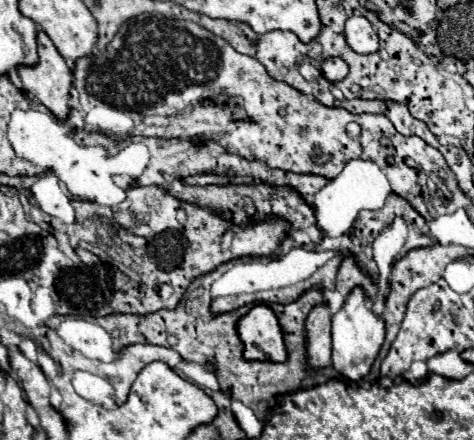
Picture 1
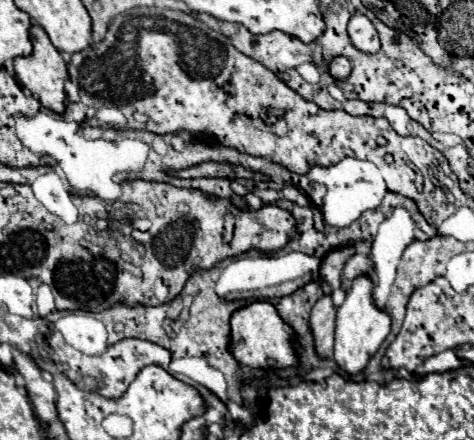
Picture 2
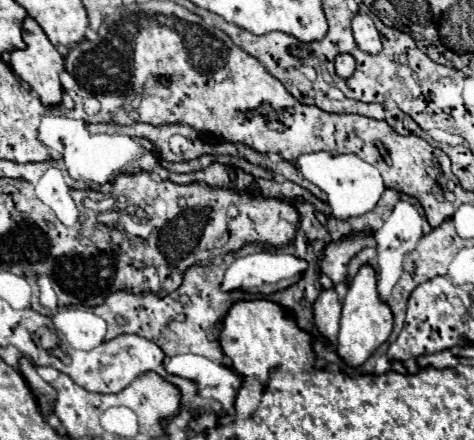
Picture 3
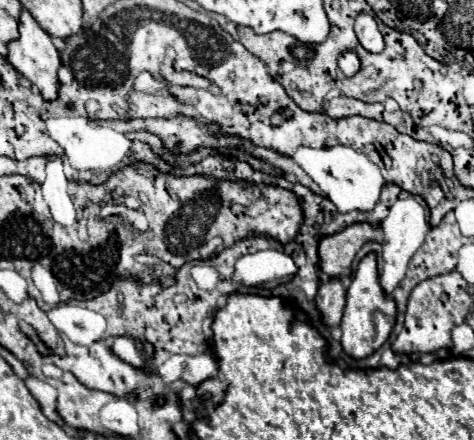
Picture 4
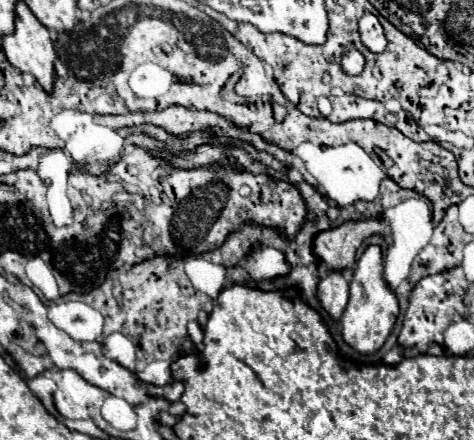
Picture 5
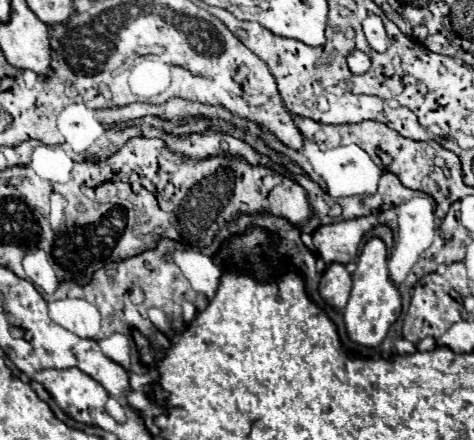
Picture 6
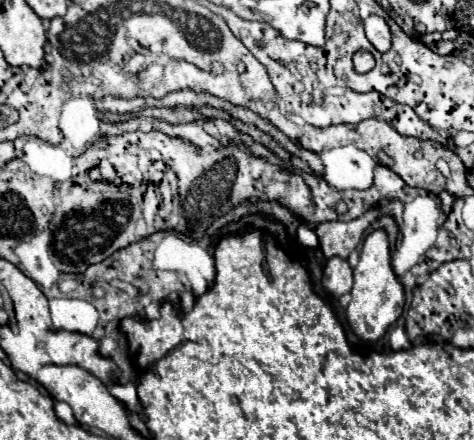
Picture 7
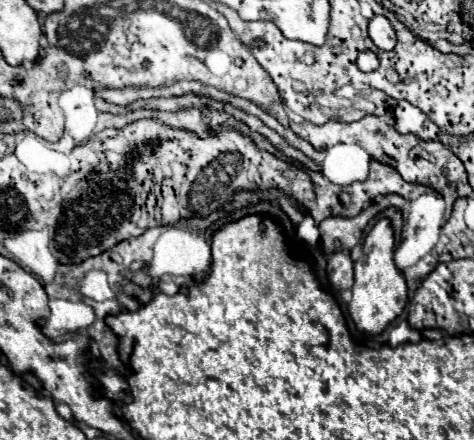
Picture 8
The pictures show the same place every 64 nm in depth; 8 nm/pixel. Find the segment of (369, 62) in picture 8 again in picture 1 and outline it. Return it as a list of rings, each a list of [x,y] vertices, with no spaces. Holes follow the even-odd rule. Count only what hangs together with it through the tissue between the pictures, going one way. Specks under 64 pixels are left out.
[[[328,58],[322,62],[320,66],[320,74],[328,80],[328,82],[338,82],[344,80],[348,74],[348,64],[344,64],[344,60],[340,58]]]

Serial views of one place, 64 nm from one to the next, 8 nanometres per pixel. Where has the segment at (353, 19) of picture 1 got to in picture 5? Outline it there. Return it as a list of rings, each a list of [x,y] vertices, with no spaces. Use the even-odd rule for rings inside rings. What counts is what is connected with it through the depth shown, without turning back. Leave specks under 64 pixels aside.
[[[364,14],[358,20],[358,32],[360,32],[362,44],[370,52],[384,52],[384,48],[386,48],[384,30],[382,30],[382,26],[380,26],[380,22],[378,22],[378,18],[374,14]]]

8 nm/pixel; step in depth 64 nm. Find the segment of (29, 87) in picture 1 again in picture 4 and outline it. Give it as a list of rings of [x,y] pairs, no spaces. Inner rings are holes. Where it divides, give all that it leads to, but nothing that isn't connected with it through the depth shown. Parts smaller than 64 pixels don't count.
[[[28,10],[20,16],[20,38],[8,44],[8,62],[24,76],[28,78],[42,94],[44,100],[56,100],[58,98],[58,68],[60,68],[60,54],[52,44],[52,38],[36,24],[32,14]]]

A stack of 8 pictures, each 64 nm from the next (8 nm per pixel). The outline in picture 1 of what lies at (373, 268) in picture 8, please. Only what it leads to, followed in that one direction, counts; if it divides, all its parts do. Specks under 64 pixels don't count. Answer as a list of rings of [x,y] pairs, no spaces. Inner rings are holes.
[[[354,288],[346,298],[344,306],[340,308],[340,312],[332,316],[332,368],[344,378],[358,382],[370,372],[382,342],[384,342],[384,320],[374,316],[372,310],[366,308],[366,296],[362,288]]]

